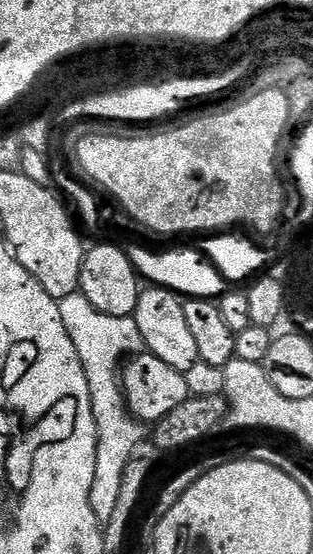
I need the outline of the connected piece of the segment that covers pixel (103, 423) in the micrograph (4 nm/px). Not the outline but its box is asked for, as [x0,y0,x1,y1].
[59,291,144,525]

